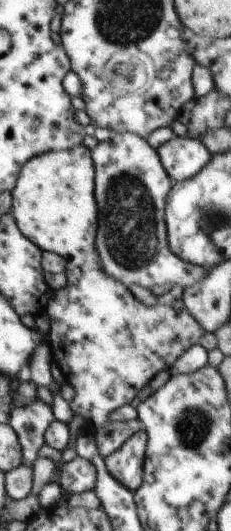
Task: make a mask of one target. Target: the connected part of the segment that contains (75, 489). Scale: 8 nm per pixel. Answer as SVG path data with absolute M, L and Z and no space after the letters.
M77 456L73 460L63 463L60 472L60 488L64 494L81 494L94 490L97 471L89 460Z

